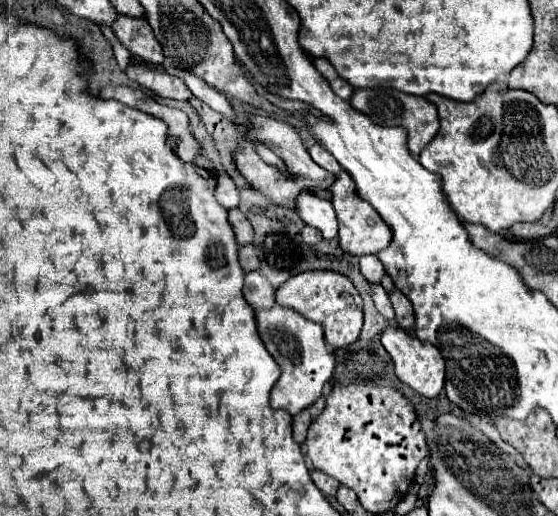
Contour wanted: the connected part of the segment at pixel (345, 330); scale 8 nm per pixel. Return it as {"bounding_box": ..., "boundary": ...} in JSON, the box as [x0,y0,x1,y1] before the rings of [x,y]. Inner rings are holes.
{"bounding_box":[276,270,362,348],"boundary":[[[330,270],[302,272],[290,278],[276,290],[276,304],[300,312],[304,318],[324,326],[324,338],[334,348],[348,348],[354,344],[362,330],[362,298],[352,282]]]}

